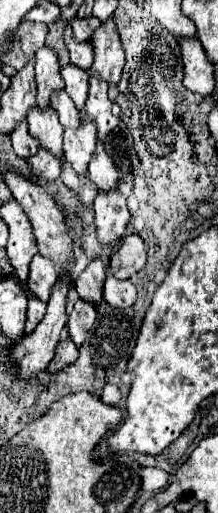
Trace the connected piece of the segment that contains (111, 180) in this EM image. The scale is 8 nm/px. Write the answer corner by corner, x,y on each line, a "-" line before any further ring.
97,142
97,150
89,162
89,180
101,192
111,192
113,188
117,188
117,184
121,180
121,172
115,168
111,158
103,150
101,142

